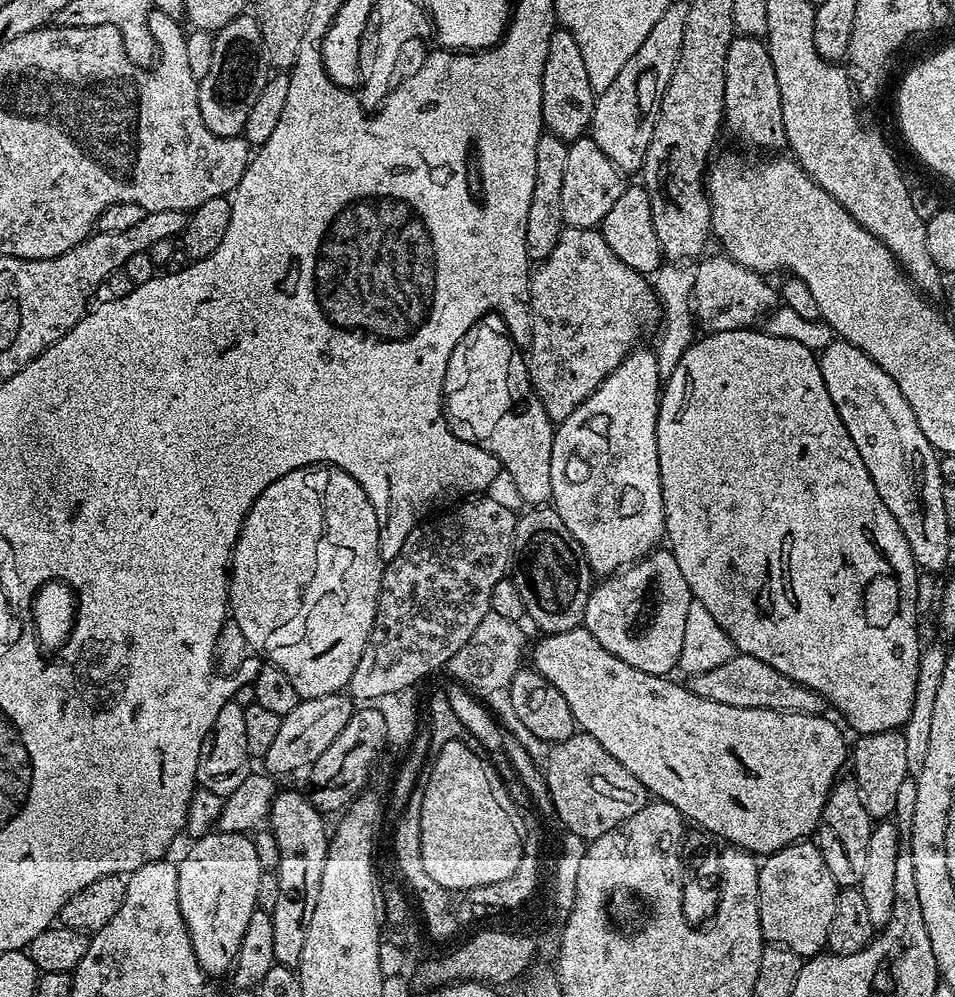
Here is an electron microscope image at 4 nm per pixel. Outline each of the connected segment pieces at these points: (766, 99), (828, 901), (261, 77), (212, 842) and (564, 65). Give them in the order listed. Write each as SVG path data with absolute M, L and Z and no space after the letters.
M756 34L733 35L730 50L726 50L724 77L724 124L727 131L729 128L742 143L752 148L765 148L768 154L779 153L786 144L786 130L782 126L782 93L778 90L778 74L774 74L774 62L770 62L767 43Z
M816 842L791 844L765 855L758 874L760 929L769 945L789 948L802 958L825 951L838 889Z
M243 14L217 31L214 37L210 70L198 80L198 106L202 110L202 122L206 122L208 129L219 136L240 136L246 126L246 118L270 75L262 30L255 15Z
M213 830L207 836L202 836L191 841L192 849L185 854L181 860L178 860L176 873L178 874L178 910L182 912L182 918L186 924L186 930L190 934L190 942L194 946L194 958L198 958L198 966L204 972L205 977L212 976L227 977L238 958L238 946L242 946L242 934L246 934L246 926L250 926L250 914L258 911L256 899L258 898L258 882L260 881L261 867L258 862L258 850L254 846L252 836L240 833L226 833L219 830Z
M560 26L553 31L546 50L546 66L542 70L542 118L544 128L559 140L571 142L589 131L592 111L596 109L597 93L590 86L582 50L578 50L576 36Z

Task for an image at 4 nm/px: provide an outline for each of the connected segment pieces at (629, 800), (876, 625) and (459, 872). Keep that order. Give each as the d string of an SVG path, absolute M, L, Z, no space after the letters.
M576 731L573 736L551 745L542 771L548 793L552 799L552 812L567 831L578 835L585 842L597 840L602 834L617 828L626 818L638 814L646 806L650 793L618 758L606 754L590 734Z
M751 327L731 328L725 332L710 332L701 335L693 341L689 349L682 355L682 360L675 367L674 374L671 374L670 378L663 383L656 437L658 438L658 466L660 467L664 534L667 547L674 554L674 562L682 570L682 578L686 582L686 586L690 586L693 601L706 606L710 618L714 618L714 622L718 622L718 626L722 626L725 636L732 639L733 649L737 653L759 658L762 662L766 662L766 666L774 666L774 670L778 670L778 674L786 674L786 678L790 678L794 682L817 692L831 707L833 704L844 715L845 721L843 720L843 723L845 725L848 723L853 728L853 733L865 736L866 734L878 734L879 732L895 732L907 725L910 712L914 710L916 687L918 686L918 668L922 651L920 632L916 629L918 569L914 554L910 550L910 542L906 538L906 534L902 534L902 526L898 526L894 514L890 514L890 510L886 510L886 502L882 502L882 498L878 498L878 490L874 490L874 478L870 478L870 470L866 470L866 465L862 463L862 454L858 454L858 446L854 446L854 438L850 438L850 430L846 430L842 418L838 418L838 410L834 406L834 402L830 402L830 394L822 382L822 370L820 369L817 353L815 351L812 353L800 340L791 340L788 336L771 336L768 332L752 331L756 330Z
M446 742L434 752L420 792L422 866L438 886L456 894L466 891L468 884L482 887L490 885L490 880L509 878L520 855L512 825L488 791L486 774L480 770L483 763L481 753L471 743Z

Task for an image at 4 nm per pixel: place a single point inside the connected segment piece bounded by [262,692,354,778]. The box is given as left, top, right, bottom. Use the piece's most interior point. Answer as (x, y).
(303, 735)

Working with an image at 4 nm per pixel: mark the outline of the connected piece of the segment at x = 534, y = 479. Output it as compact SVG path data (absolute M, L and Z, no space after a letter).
M532 410L524 416L524 426L520 432L496 432L486 434L474 441L482 450L494 454L500 459L500 467L509 472L521 492L525 505L544 506L552 499L550 482L550 450L552 449L553 421L549 420L546 410Z

